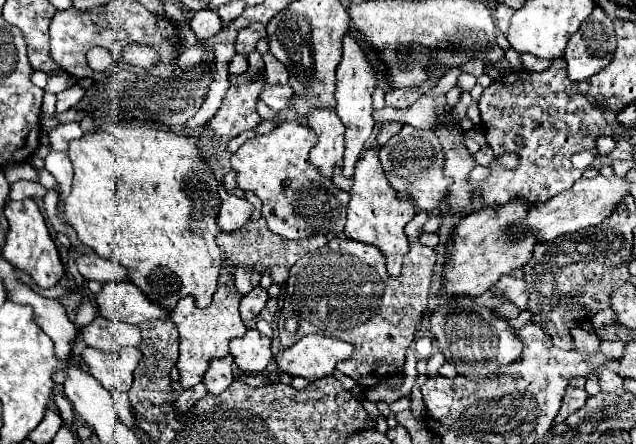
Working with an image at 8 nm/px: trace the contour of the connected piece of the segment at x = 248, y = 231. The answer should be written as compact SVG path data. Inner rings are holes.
M97 121L98 129L94 133L86 133L84 137L76 139L70 143L68 147L68 157L74 165L74 185L72 185L72 193L70 197L66 199L66 215L68 215L68 221L72 223L78 239L84 243L84 245L90 245L100 257L106 257L122 267L128 269L130 273L130 281L136 283L150 299L156 299L158 305L166 307L166 309L172 309L180 297L184 295L194 295L196 297L196 305L198 307L206 307L210 301L212 301L212 295L216 293L216 281L218 281L218 271L220 271L220 265L222 261L226 261L226 265L236 265L236 267L252 267L256 269L258 273L270 273L272 275L272 281L274 283L284 283L288 279L288 271L290 267L294 265L294 257L290 255L290 251L284 249L278 235L270 233L268 227L266 227L266 219L260 217L260 219L250 219L244 227L236 229L236 231L230 231L230 233L220 233L220 227L218 227L218 211L220 211L220 195L218 195L218 181L212 173L212 167L208 165L208 161L202 157L202 147L200 147L200 141L198 137L192 137L192 135L178 135L178 133L172 133L172 131L156 131L156 129L148 129L144 127L142 123L122 123L115 122L110 123Z

